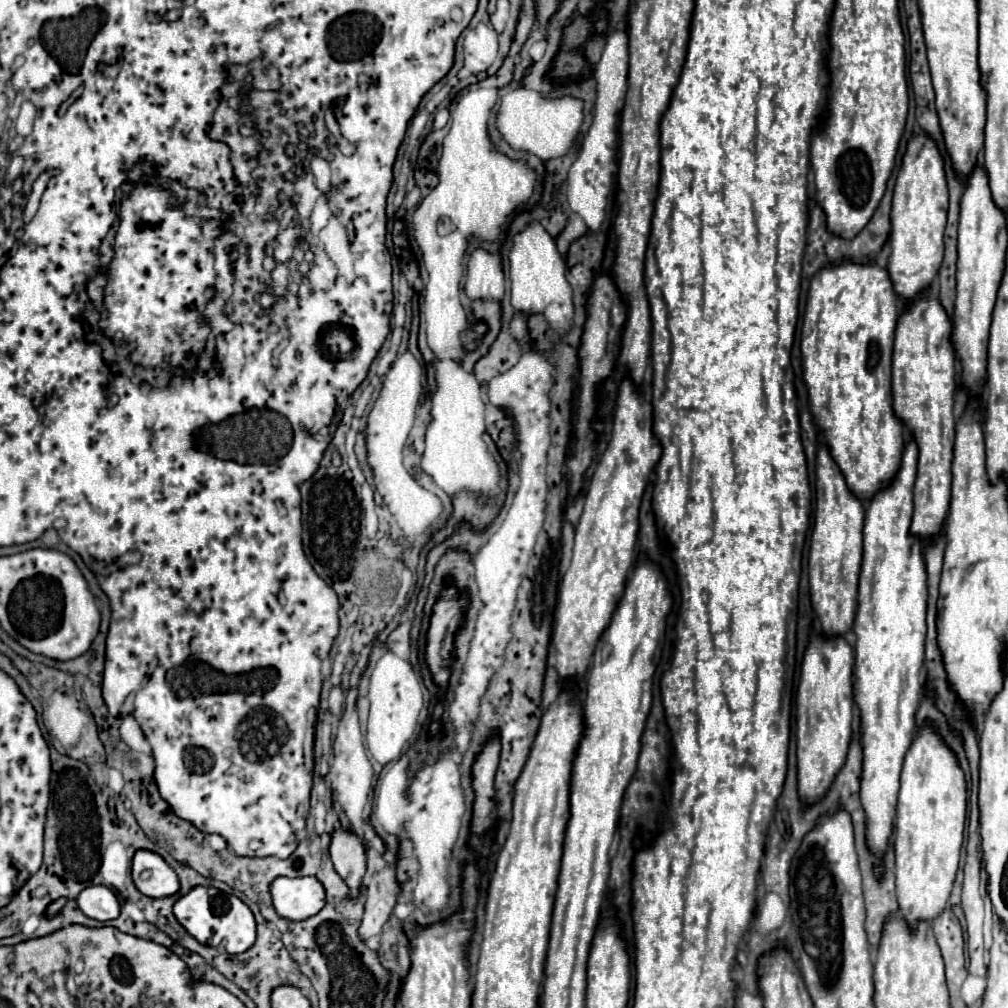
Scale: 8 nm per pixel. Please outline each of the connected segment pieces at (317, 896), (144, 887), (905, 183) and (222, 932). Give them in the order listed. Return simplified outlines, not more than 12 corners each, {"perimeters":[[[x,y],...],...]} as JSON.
{"perimeters":[[[277,877],[275,911],[303,921],[325,905],[315,877]],[[139,849],[133,883],[153,899],[179,891],[177,873],[161,855]],[[935,139],[907,143],[887,271],[905,301],[941,265],[949,189]],[[193,887],[173,913],[203,945],[243,953],[255,917],[239,897]]]}

